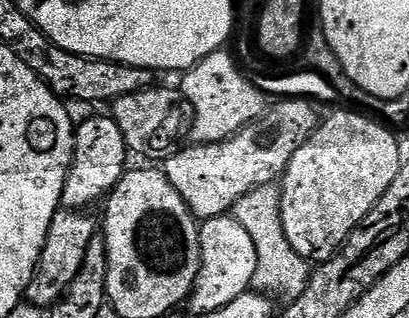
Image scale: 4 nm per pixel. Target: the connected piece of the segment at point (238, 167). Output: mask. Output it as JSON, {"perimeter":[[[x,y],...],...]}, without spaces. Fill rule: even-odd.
{"perimeter":[[[284,99],[279,103],[281,105],[276,105],[273,109],[271,106],[249,125],[242,126],[233,137],[205,145],[188,143],[163,158],[162,172],[166,175],[166,179],[170,179],[170,187],[174,187],[178,195],[182,195],[182,203],[186,203],[186,207],[201,222],[231,214],[232,208],[250,191],[263,185],[279,182],[283,178],[290,159],[294,159],[294,151],[298,151],[302,143],[310,140],[312,132],[322,120],[321,114],[316,114],[315,107],[317,106],[311,100]]]}

